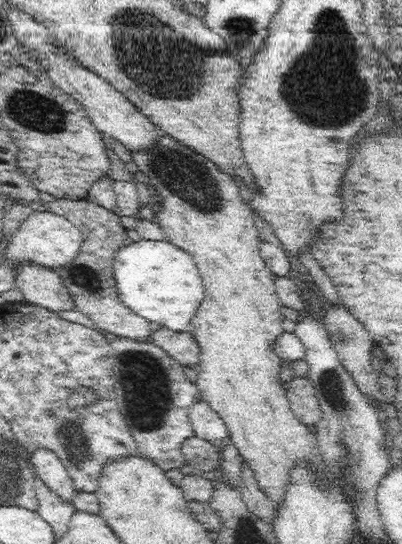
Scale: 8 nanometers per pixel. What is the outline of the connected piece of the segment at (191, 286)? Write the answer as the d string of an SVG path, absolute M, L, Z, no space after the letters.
M141 239L120 249L114 259L114 274L121 299L152 323L176 332L192 332L193 319L205 301L205 283L197 261L173 241Z

